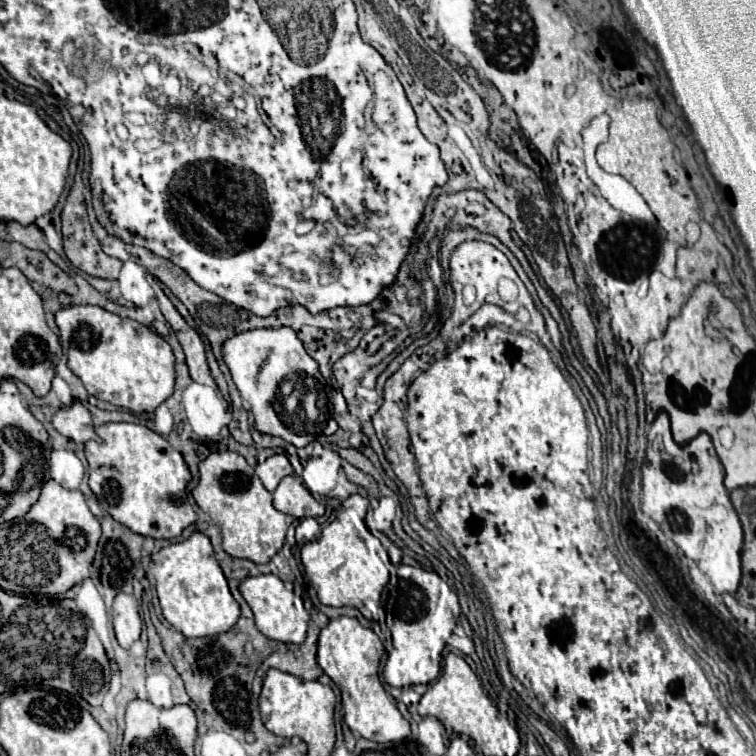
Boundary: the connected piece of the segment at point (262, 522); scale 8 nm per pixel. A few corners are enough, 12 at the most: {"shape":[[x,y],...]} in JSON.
{"shape":[[236,454],[200,462],[196,504],[232,558],[266,564],[286,516]]}

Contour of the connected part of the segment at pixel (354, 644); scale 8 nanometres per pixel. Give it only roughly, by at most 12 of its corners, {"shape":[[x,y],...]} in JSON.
{"shape":[[354,618],[318,636],[344,722],[372,742],[410,736],[386,694],[380,638]]}

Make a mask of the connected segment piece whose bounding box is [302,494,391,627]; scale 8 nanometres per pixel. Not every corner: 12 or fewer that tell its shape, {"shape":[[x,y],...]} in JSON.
{"shape":[[352,494],[302,564],[324,606],[385,624],[391,565]]}

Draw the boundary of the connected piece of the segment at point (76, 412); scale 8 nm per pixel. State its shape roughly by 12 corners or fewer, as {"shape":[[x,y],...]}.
{"shape":[[80,402],[60,408],[52,424],[78,444],[96,440],[90,412]]}

